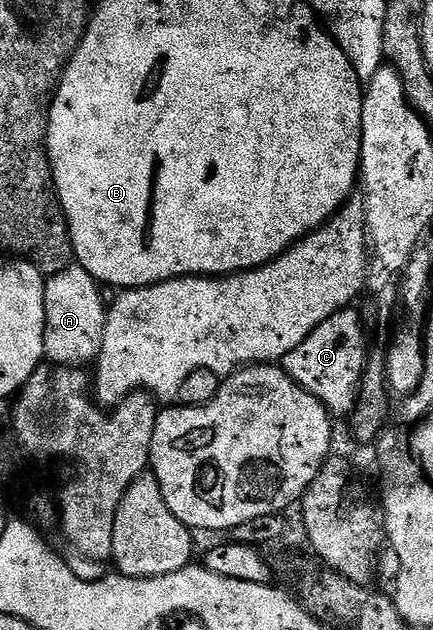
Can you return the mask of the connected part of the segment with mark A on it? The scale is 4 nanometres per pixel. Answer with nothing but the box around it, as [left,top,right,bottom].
[44,264,107,367]

